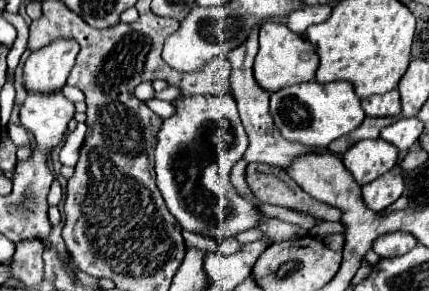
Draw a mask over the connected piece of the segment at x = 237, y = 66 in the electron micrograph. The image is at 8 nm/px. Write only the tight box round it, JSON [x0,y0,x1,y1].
[228,27,314,169]

